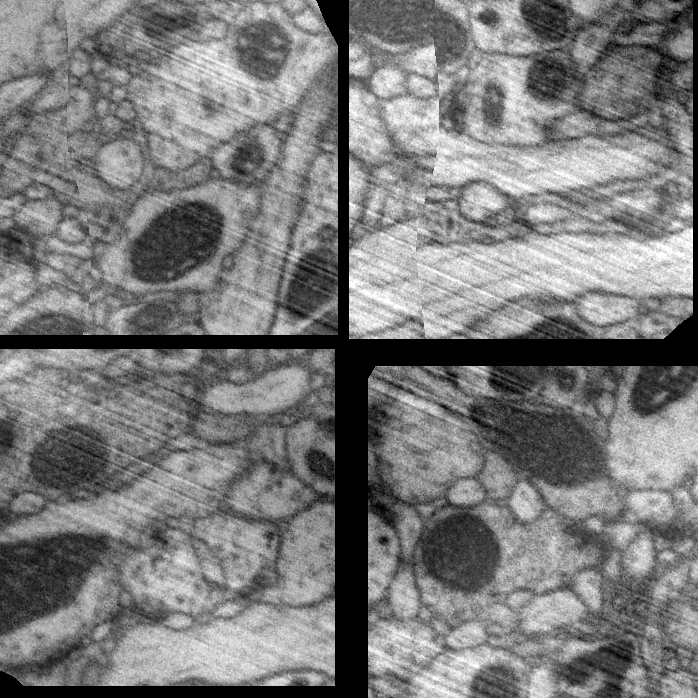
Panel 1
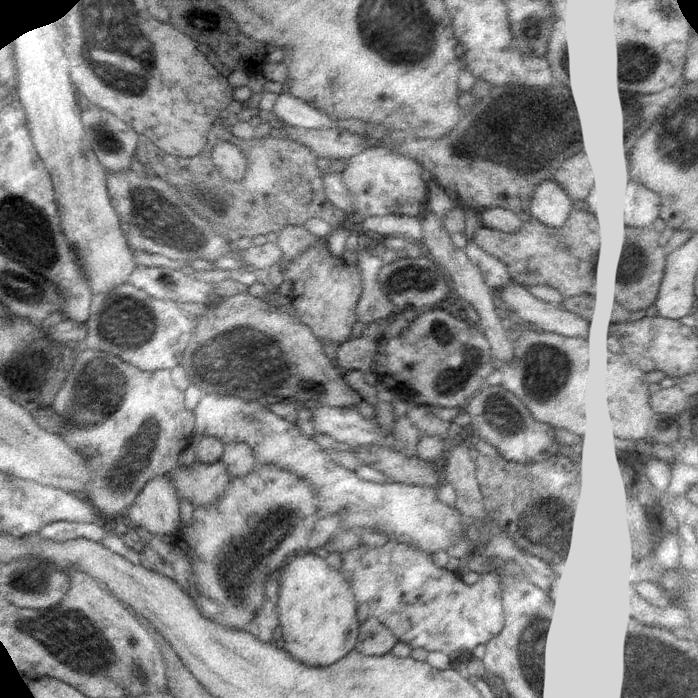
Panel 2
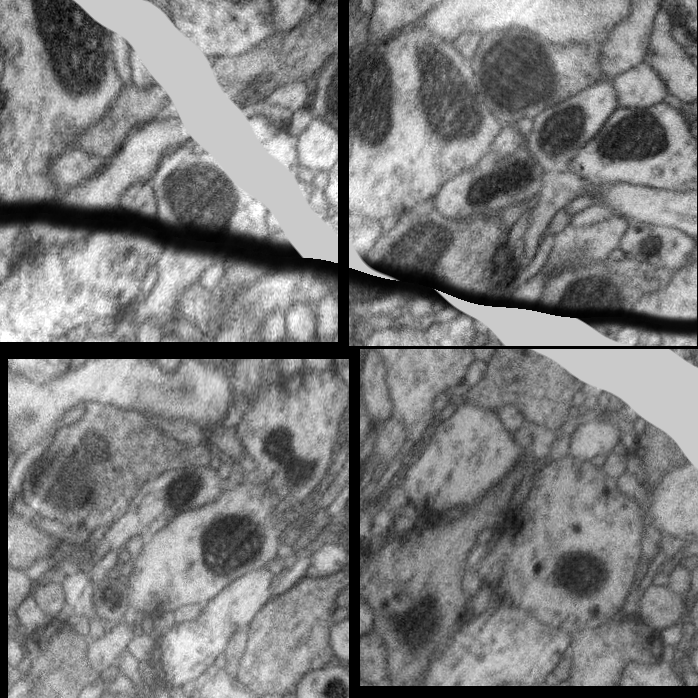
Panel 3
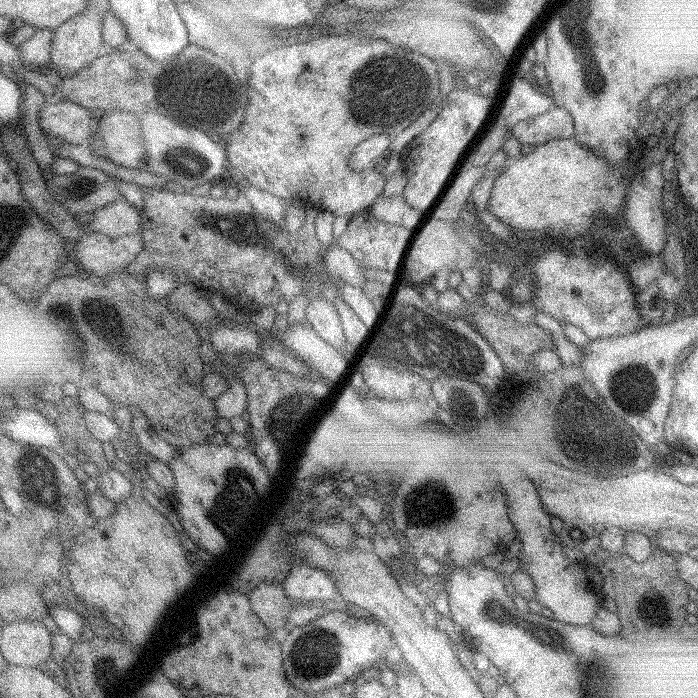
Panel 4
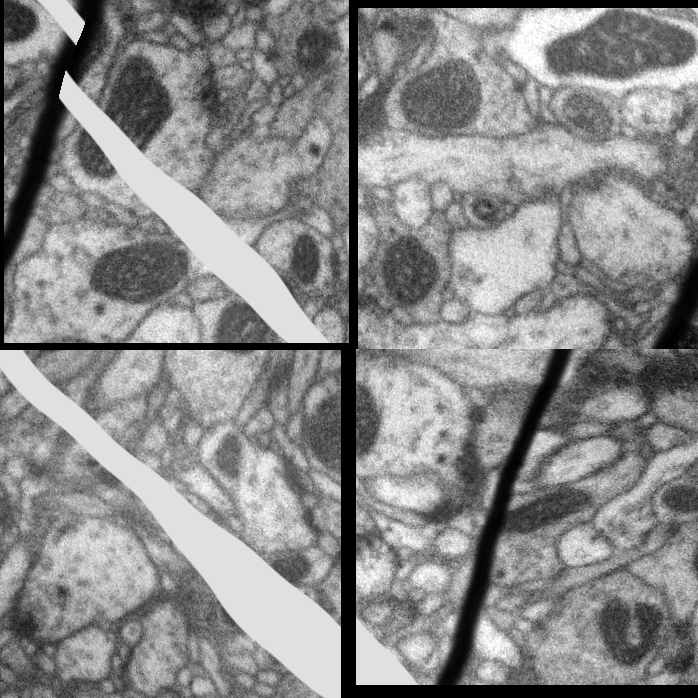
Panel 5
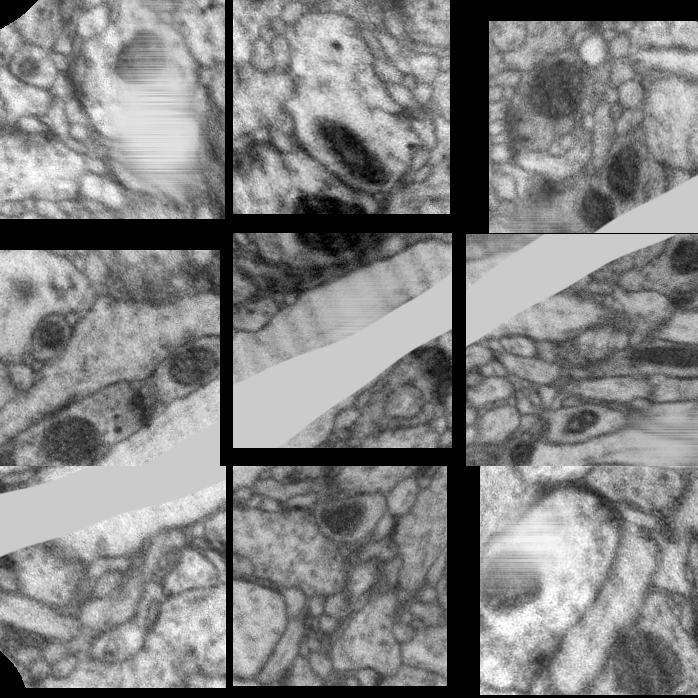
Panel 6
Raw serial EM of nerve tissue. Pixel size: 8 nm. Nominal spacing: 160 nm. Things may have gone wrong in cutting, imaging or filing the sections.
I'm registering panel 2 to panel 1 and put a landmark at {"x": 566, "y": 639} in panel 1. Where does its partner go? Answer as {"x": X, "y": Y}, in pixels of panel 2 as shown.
{"x": 496, "y": 325}

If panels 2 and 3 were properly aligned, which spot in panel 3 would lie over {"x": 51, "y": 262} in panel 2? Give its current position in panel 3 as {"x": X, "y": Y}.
{"x": 587, "y": 145}

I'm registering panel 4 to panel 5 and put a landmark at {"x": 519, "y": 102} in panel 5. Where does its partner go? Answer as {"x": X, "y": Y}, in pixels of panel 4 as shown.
{"x": 523, "y": 412}

